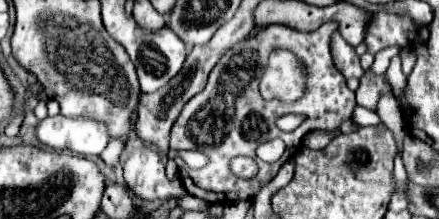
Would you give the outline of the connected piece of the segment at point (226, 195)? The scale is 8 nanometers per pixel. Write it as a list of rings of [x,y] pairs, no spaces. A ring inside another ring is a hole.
[[[326,23],[316,31],[310,33],[300,33],[292,27],[286,25],[268,25],[262,29],[254,39],[242,41],[240,45],[228,49],[224,57],[216,63],[212,69],[206,87],[194,95],[186,107],[182,109],[180,117],[176,119],[172,133],[170,133],[170,149],[182,151],[182,149],[198,149],[204,151],[210,157],[210,163],[204,169],[190,169],[180,157],[176,157],[176,165],[180,169],[180,181],[186,187],[186,191],[198,199],[204,199],[208,203],[228,203],[232,201],[242,201],[254,197],[264,183],[272,181],[278,169],[290,161],[300,147],[300,141],[306,133],[314,129],[338,129],[340,121],[350,119],[352,109],[356,107],[354,93],[346,87],[344,75],[334,67],[332,57],[330,57],[330,35],[336,31],[334,23]],[[274,49],[288,49],[296,53],[306,65],[308,65],[308,87],[306,95],[296,101],[296,103],[280,103],[280,101],[264,101],[258,93],[258,83],[262,77],[262,71],[268,63],[268,55]],[[288,113],[298,113],[304,115],[304,123],[290,131],[282,133],[274,121],[276,117],[288,115]],[[280,137],[286,143],[286,151],[280,161],[276,163],[264,163],[256,159],[258,163],[258,175],[252,179],[242,179],[230,171],[230,161],[238,155],[248,155],[256,157],[254,149],[270,139]]]

